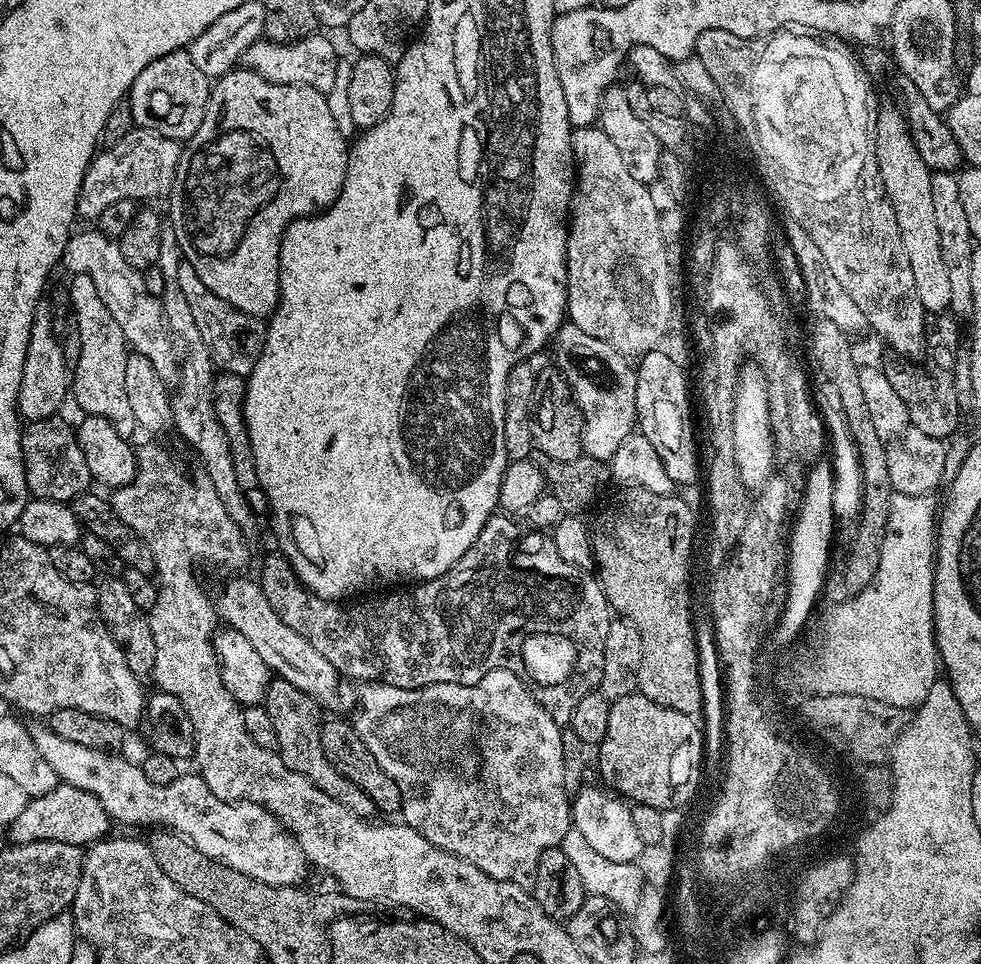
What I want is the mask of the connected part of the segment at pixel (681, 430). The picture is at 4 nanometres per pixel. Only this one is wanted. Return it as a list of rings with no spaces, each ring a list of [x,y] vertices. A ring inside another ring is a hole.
[[[657,350],[655,352],[647,352],[647,354],[645,354],[644,356],[639,357],[638,367],[636,368],[636,423],[638,425],[638,432],[639,432],[639,435],[646,437],[646,439],[650,442],[650,446],[654,446],[654,450],[658,450],[658,458],[662,458],[662,466],[666,466],[666,474],[670,474],[670,478],[672,479],[673,485],[676,485],[676,486],[680,486],[680,484],[692,484],[692,483],[694,483],[696,480],[696,475],[698,475],[699,472],[701,475],[701,472],[702,472],[701,462],[699,464],[699,462],[696,461],[696,440],[694,437],[692,437],[692,404],[690,401],[688,401],[688,378],[689,378],[689,382],[690,382],[690,376],[689,376],[689,374],[687,376],[687,374],[684,373],[683,366],[680,365],[679,362],[676,361],[674,357],[667,356],[667,354],[664,353],[664,350]]]

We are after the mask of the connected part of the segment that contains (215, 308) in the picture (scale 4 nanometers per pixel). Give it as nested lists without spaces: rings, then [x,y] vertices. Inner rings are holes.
[[[186,262],[178,266],[178,286],[182,286],[182,294],[194,314],[194,323],[198,325],[198,334],[202,334],[202,342],[206,342],[206,350],[210,350],[213,365],[221,372],[247,378],[254,370],[254,362],[258,362],[262,354],[265,321],[250,314],[242,314],[242,310],[230,306],[230,302],[222,302],[218,294],[206,290],[206,285],[202,278],[198,278],[194,266]]]

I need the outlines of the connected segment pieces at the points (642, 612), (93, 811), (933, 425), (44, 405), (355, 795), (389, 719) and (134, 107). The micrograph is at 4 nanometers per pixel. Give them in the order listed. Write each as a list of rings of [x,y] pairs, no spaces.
[[[624,486],[619,490],[621,492],[590,520],[588,538],[592,543],[592,558],[600,588],[608,600],[609,609],[638,630],[638,638],[642,642],[636,683],[639,695],[650,698],[650,702],[658,706],[678,710],[678,714],[699,717],[704,699],[700,681],[700,659],[696,649],[696,628],[692,625],[694,612],[682,612],[680,600],[680,582],[688,556],[687,534],[690,533],[693,505],[688,505],[677,494],[654,494],[654,490],[631,486]]]
[[[60,782],[54,790],[50,790],[50,794],[31,797],[26,810],[22,810],[19,818],[14,818],[6,832],[7,835],[12,835],[13,845],[51,842],[56,846],[91,846],[109,835],[108,824],[110,825],[108,812],[94,794],[86,794],[86,790],[78,790],[78,786]]]
[[[936,314],[927,319],[924,333],[926,351],[924,358],[926,368],[924,371],[915,371],[913,369],[915,367],[911,363],[898,358],[892,359],[893,361],[889,365],[886,364],[884,368],[890,381],[890,386],[897,391],[902,402],[906,405],[909,425],[921,430],[922,434],[927,434],[932,438],[938,438],[943,441],[949,439],[948,436],[952,435],[957,430],[960,424],[960,411],[962,411],[962,405],[957,399],[956,390],[954,388],[955,360],[958,352],[961,351],[962,348],[958,324],[959,321],[950,314]]]
[[[37,305],[35,320],[31,324],[30,340],[22,368],[22,382],[16,399],[17,411],[28,422],[55,415],[70,390],[70,370],[65,366],[64,356],[55,336],[54,322],[50,320],[45,305]]]
[[[276,678],[269,683],[268,690],[264,693],[262,707],[270,714],[270,722],[274,722],[275,751],[287,768],[302,774],[310,782],[314,782],[314,786],[318,786],[318,790],[322,790],[322,794],[330,794],[330,798],[334,798],[334,802],[346,806],[346,810],[365,818],[377,815],[372,799],[361,788],[354,786],[354,782],[350,782],[350,778],[338,774],[338,770],[334,770],[334,766],[330,766],[326,754],[322,754],[322,742],[320,741],[322,709],[312,697],[307,696],[302,690],[298,690],[298,686]]]
[[[495,668],[487,672],[481,680],[471,682],[457,682],[455,684],[426,684],[422,688],[399,688],[379,682],[368,682],[358,692],[358,708],[360,713],[356,720],[351,721],[352,729],[362,738],[366,750],[374,754],[374,762],[382,766],[386,774],[398,786],[400,791],[400,812],[403,823],[409,824],[422,838],[426,838],[435,848],[446,850],[490,874],[490,878],[505,880],[517,884],[520,888],[528,888],[532,883],[538,858],[551,848],[559,848],[560,843],[566,838],[568,829],[572,827],[572,806],[570,793],[564,788],[564,755],[562,754],[562,728],[561,725],[550,718],[547,707],[540,704],[532,697],[532,692],[527,683],[515,676],[505,668]]]
[[[177,50],[150,62],[138,78],[134,78],[126,102],[132,111],[133,121],[171,140],[186,142],[196,133],[208,105],[210,78],[194,66],[187,50]]]

